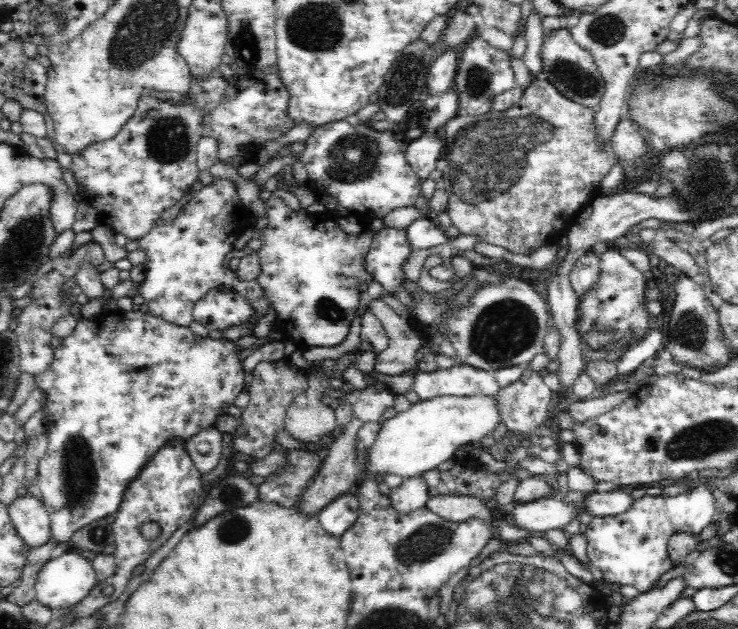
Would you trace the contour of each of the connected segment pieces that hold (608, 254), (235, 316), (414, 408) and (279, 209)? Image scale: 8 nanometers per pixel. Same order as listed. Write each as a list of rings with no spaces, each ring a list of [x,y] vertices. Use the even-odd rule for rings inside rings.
[[[607,248],[607,251],[598,254],[599,278],[578,302],[578,318],[576,331],[582,337],[582,344],[592,349],[599,349],[613,338],[619,340],[625,335],[631,336],[629,344],[641,339],[648,328],[650,313],[644,304],[647,275],[642,273],[634,264],[630,263],[618,248]],[[610,338],[610,339],[609,339]]]
[[[230,286],[211,288],[193,308],[193,320],[206,326],[212,334],[220,334],[230,325],[242,326],[254,316],[250,300]]]
[[[481,394],[472,396],[436,396],[430,400],[412,403],[406,411],[396,416],[381,421],[381,429],[376,435],[375,441],[368,448],[367,464],[365,471],[360,471],[360,476],[365,474],[380,474],[380,476],[394,474],[405,478],[422,476],[423,473],[436,468],[442,462],[456,457],[458,448],[468,444],[480,442],[488,432],[493,432],[501,422],[499,410],[496,404],[496,396],[488,398]]]
[[[274,195],[266,200],[265,204],[268,224],[258,238],[262,240],[262,246],[256,251],[260,256],[261,270],[257,280],[266,300],[277,312],[276,320],[283,326],[285,340],[310,348],[342,344],[358,309],[360,298],[358,286],[363,281],[369,283],[373,280],[368,270],[364,268],[364,258],[370,250],[372,239],[375,238],[375,231],[367,228],[358,234],[345,233],[336,220],[317,218],[302,208],[292,210],[282,199]]]

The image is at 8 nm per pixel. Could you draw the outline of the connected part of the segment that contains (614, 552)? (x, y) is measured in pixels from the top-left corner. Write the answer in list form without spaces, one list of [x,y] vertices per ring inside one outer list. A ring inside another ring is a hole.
[[[703,480],[692,483],[692,489],[678,496],[645,495],[633,500],[628,510],[617,516],[594,516],[583,530],[588,541],[586,554],[602,572],[603,580],[648,592],[664,572],[673,568],[667,552],[671,537],[686,532],[699,540],[700,532],[713,524],[715,505],[715,496]]]

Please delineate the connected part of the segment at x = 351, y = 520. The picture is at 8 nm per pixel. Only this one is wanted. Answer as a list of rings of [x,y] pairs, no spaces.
[[[345,493],[328,504],[319,513],[317,521],[328,535],[339,538],[356,522],[358,508],[358,496]]]

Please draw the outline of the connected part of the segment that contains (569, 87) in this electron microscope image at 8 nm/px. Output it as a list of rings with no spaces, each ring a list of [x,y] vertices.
[[[570,26],[544,36],[541,52],[543,70],[541,78],[556,87],[562,96],[583,104],[588,108],[598,108],[605,91],[605,83],[590,52],[580,47],[570,35]]]

